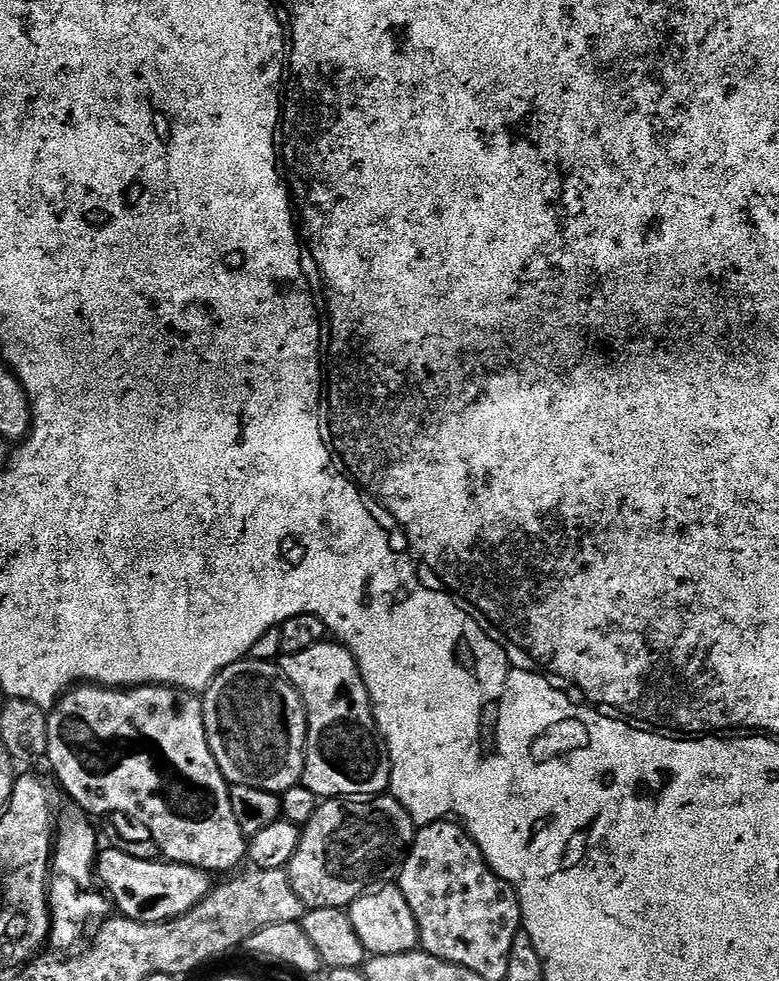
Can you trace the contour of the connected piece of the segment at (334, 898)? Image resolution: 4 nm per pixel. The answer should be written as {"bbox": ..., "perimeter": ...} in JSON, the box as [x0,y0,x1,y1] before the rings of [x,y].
{"bbox":[286,794,418,909],"perimeter":[[[391,794],[379,796],[345,796],[328,798],[314,810],[310,822],[302,825],[298,850],[294,850],[294,858],[290,858],[286,869],[290,878],[290,886],[294,886],[294,894],[304,903],[305,909],[310,908],[342,908],[347,909],[359,896],[369,891],[368,884],[380,886],[392,882],[399,877],[400,867],[412,849],[418,825],[416,819]]]}

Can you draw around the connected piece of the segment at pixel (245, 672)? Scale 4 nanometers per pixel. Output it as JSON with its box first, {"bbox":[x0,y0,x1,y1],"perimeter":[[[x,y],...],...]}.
{"bbox":[202,658,308,794],"perimeter":[[[245,658],[223,668],[202,693],[206,738],[224,779],[229,785],[254,786],[282,794],[304,778],[304,755],[308,749],[308,716],[296,688],[275,663]]]}

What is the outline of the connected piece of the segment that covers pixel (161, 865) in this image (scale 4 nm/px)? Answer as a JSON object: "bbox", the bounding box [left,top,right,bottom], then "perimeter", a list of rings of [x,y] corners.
{"bbox":[95,847,214,924],"perimeter":[[[105,847],[96,857],[95,875],[121,916],[143,924],[157,924],[186,914],[212,891],[214,880],[200,868],[165,862],[163,859],[130,858],[122,850]]]}

